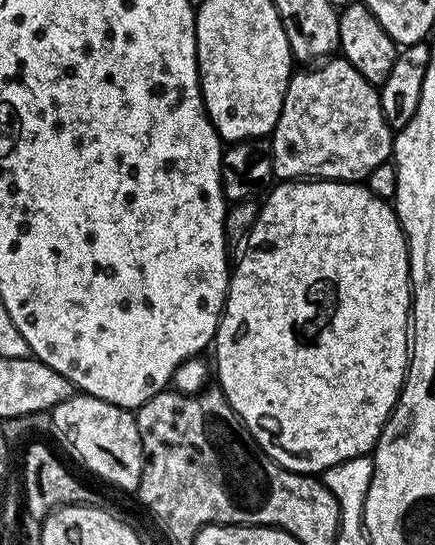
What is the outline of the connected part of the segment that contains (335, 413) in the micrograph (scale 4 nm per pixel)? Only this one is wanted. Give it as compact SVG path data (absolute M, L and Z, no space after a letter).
M308 179L307 181L280 181L267 192L263 200L258 217L254 221L252 231L243 244L244 256L240 260L235 260L230 271L228 280L228 300L224 302L224 314L220 317L220 325L216 328L216 363L214 359L214 379L218 382L219 390L224 392L228 398L228 403L238 413L238 417L246 425L246 429L254 437L256 444L267 453L267 455L280 467L285 467L287 471L296 471L300 475L319 476L331 466L340 462L350 461L351 458L367 456L375 448L376 442L380 440L382 429L392 416L392 411L396 408L396 400L400 398L400 390L404 387L404 374L408 372L408 357L410 354L410 308L412 306L412 290L408 287L408 242L402 233L402 225L396 216L396 208L387 199L380 199L367 185L357 181L354 183L341 183L338 179Z

